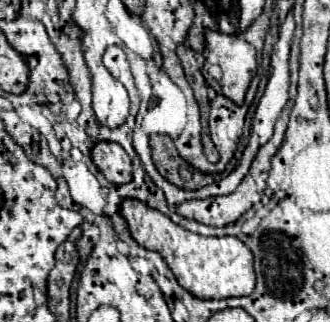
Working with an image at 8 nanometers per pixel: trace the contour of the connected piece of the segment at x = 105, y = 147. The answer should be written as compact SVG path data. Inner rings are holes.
M97 142L91 150L95 166L101 174L113 184L127 184L131 182L131 160L127 152L113 142Z

